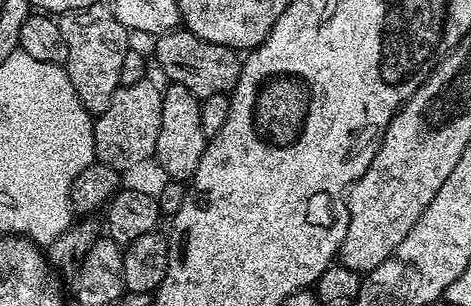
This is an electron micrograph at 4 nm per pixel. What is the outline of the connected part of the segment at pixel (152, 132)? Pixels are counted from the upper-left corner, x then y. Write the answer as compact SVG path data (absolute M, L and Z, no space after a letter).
M152 80L117 87L115 96L111 96L111 104L93 120L96 161L128 172L132 166L141 166L153 158L155 140L159 140L159 119L163 116L161 91L162 87Z

